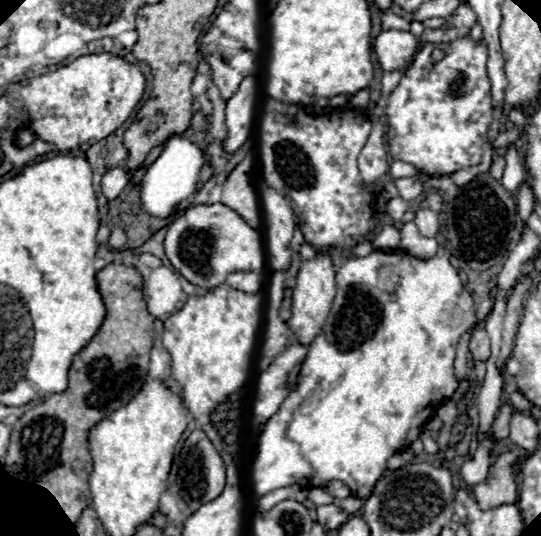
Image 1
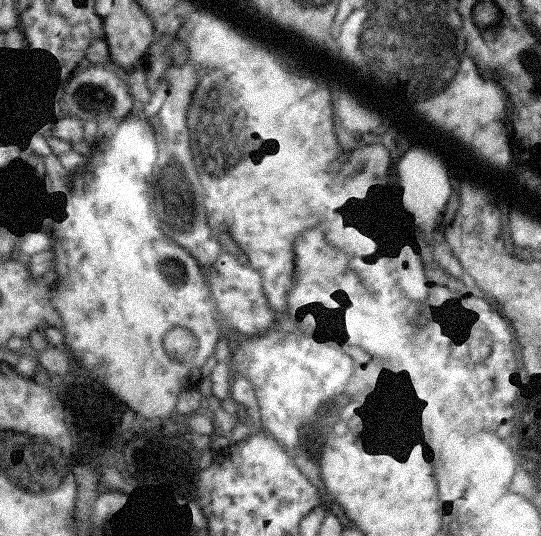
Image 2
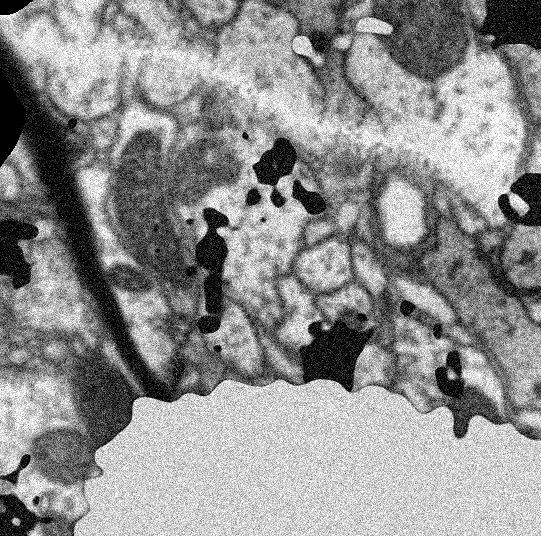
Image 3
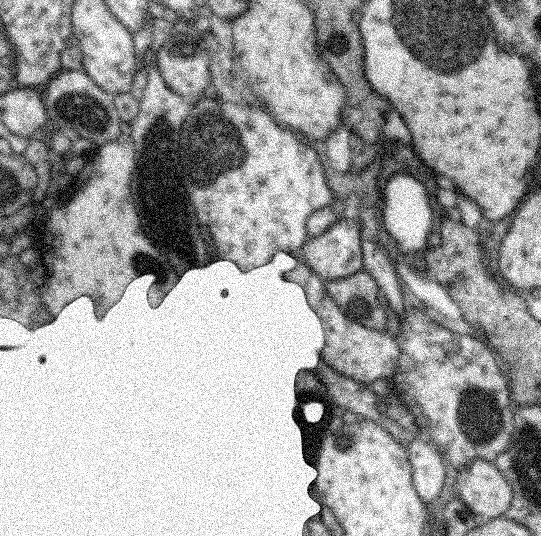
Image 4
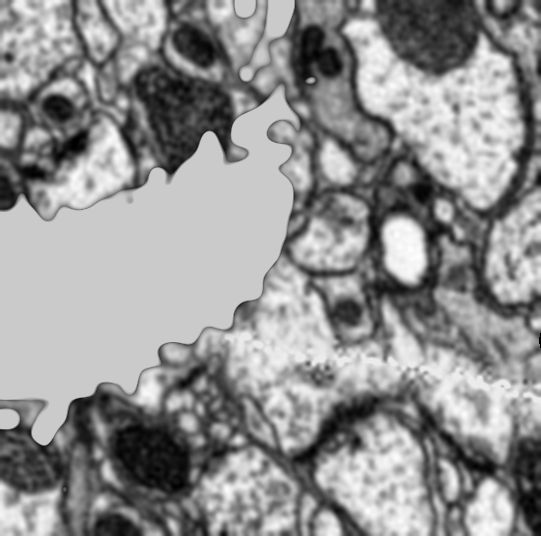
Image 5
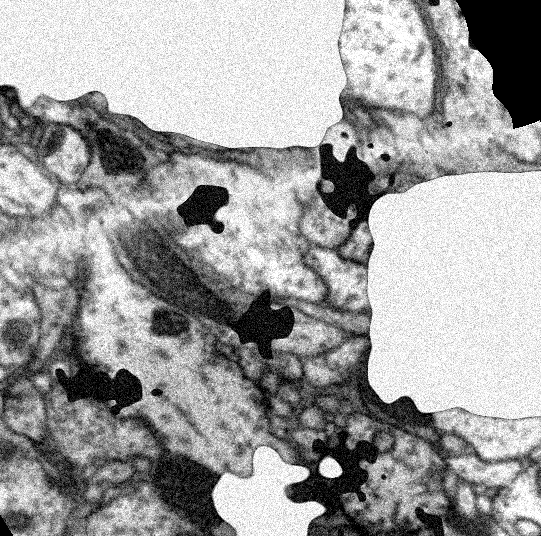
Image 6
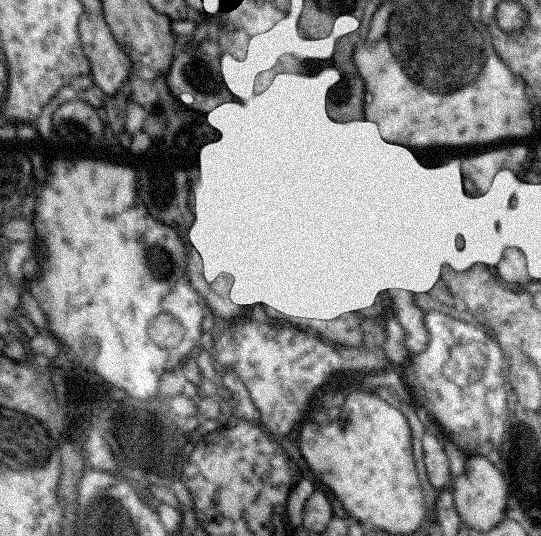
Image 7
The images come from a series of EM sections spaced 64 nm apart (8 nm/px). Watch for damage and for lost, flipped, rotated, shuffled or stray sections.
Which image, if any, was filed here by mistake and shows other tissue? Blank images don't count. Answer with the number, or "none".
none

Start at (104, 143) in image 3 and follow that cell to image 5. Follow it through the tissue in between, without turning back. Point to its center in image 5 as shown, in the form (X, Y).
(108, 84)

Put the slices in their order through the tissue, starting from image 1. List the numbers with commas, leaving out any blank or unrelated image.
1, 5, 7, 2, 4, 3, 6

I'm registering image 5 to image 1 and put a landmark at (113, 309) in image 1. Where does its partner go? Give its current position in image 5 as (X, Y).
(359, 121)

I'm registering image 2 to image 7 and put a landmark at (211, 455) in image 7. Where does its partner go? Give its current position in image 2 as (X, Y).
(225, 471)

